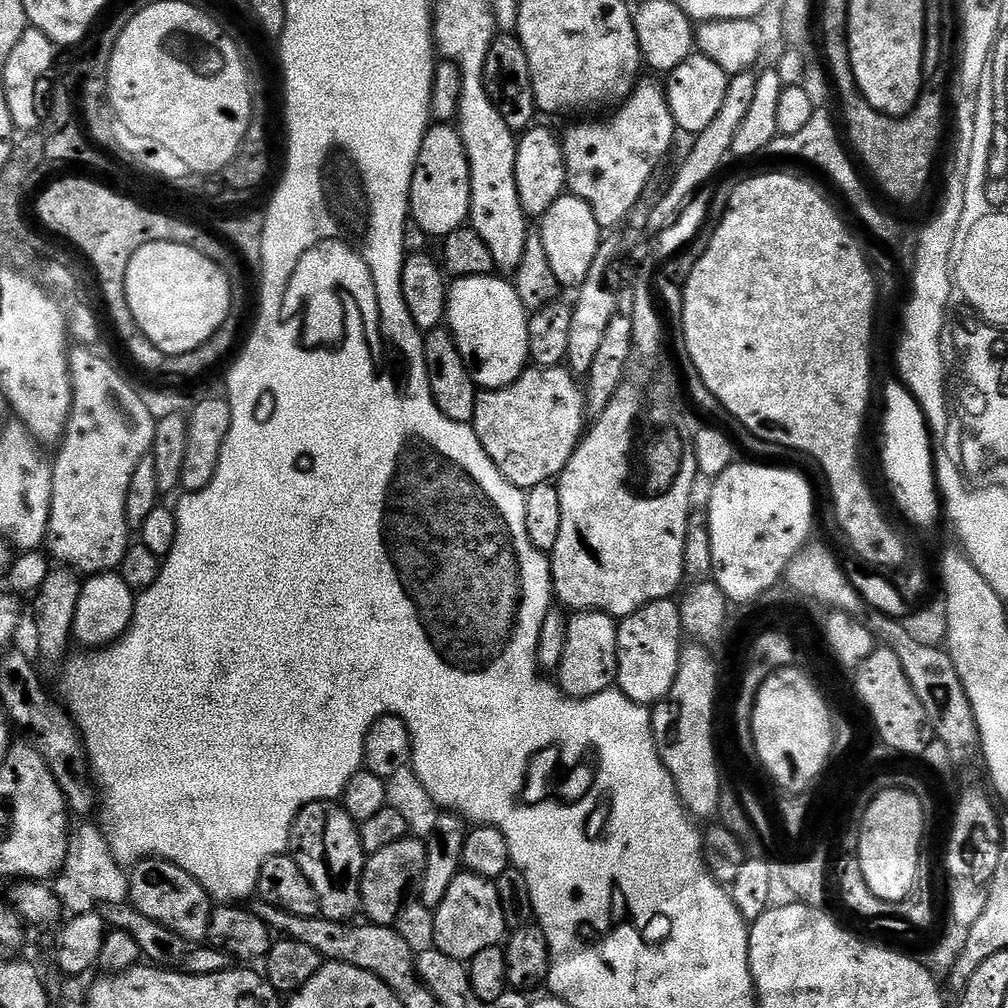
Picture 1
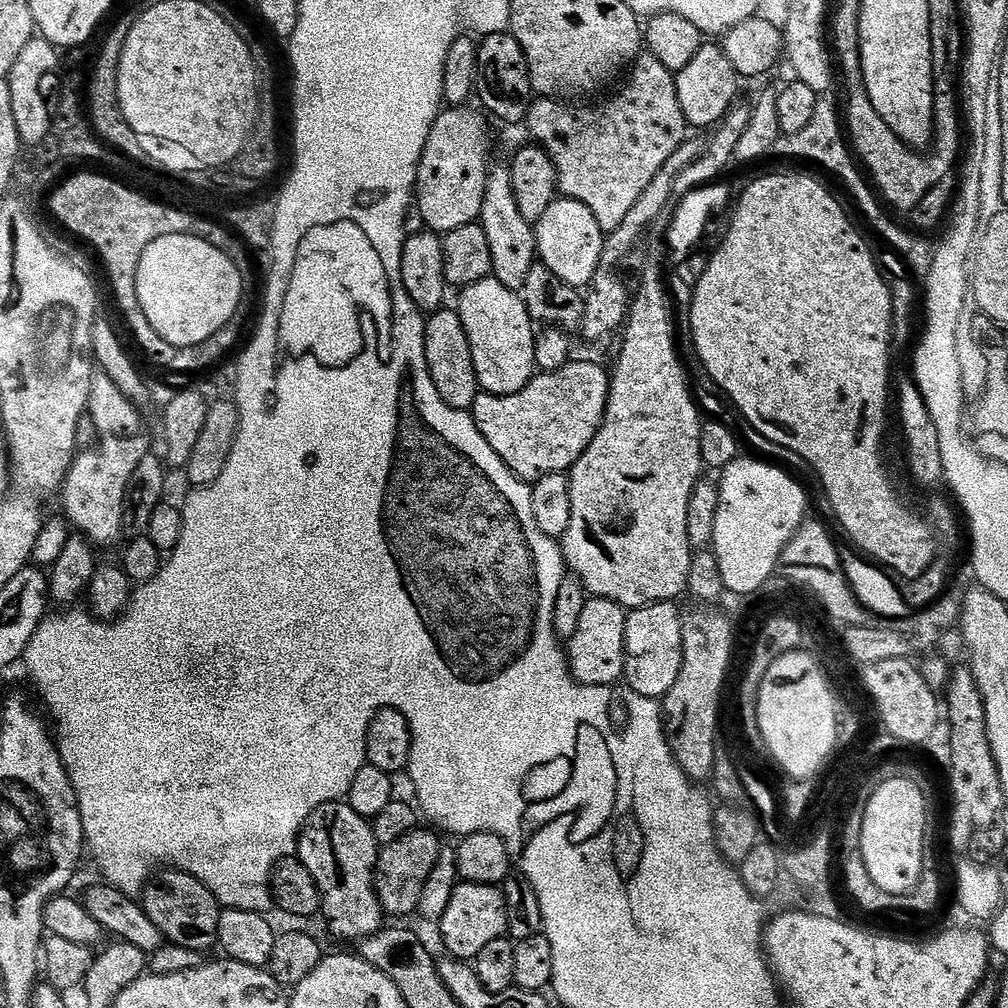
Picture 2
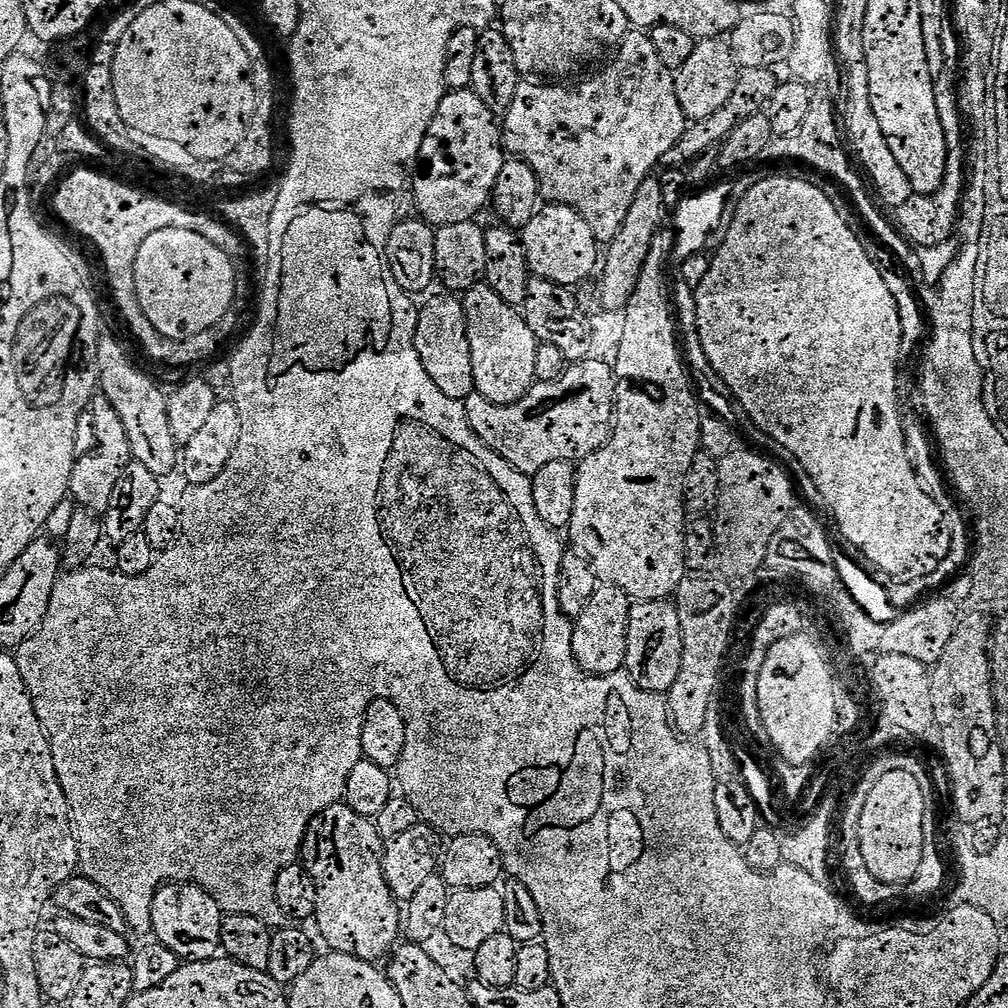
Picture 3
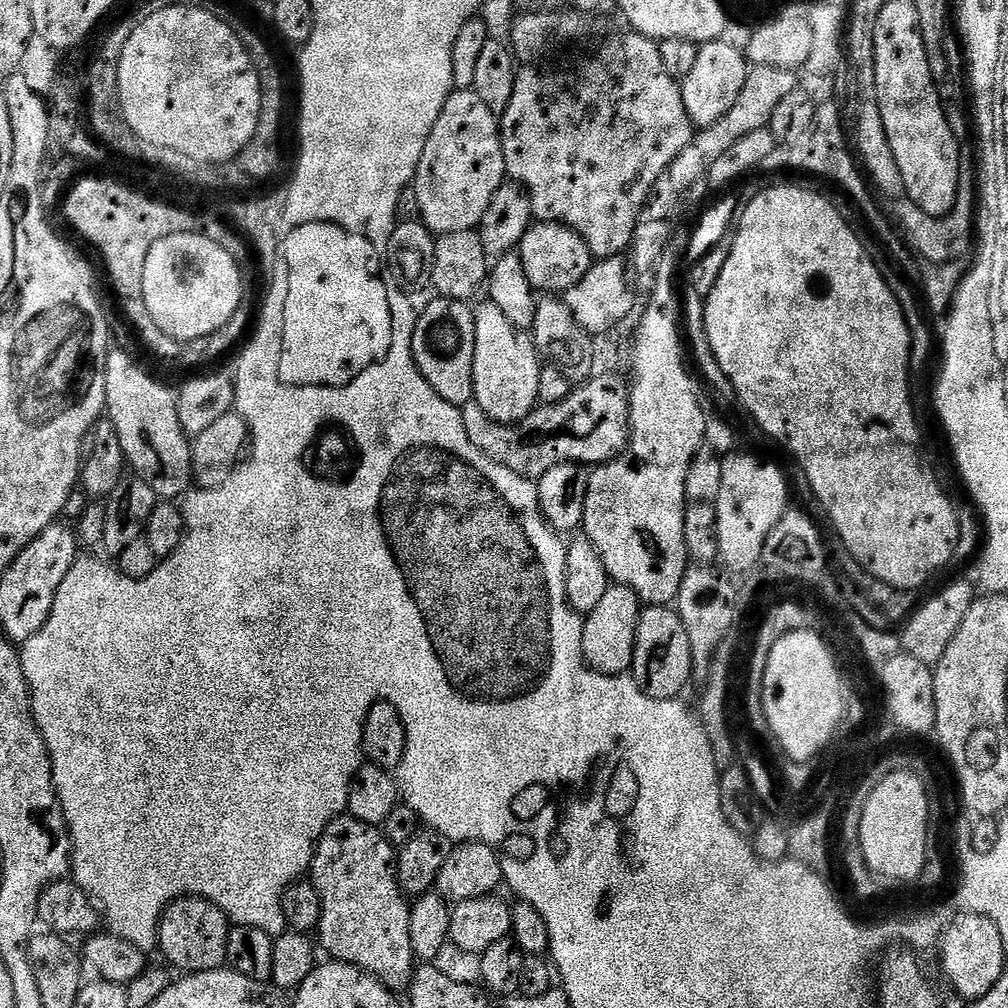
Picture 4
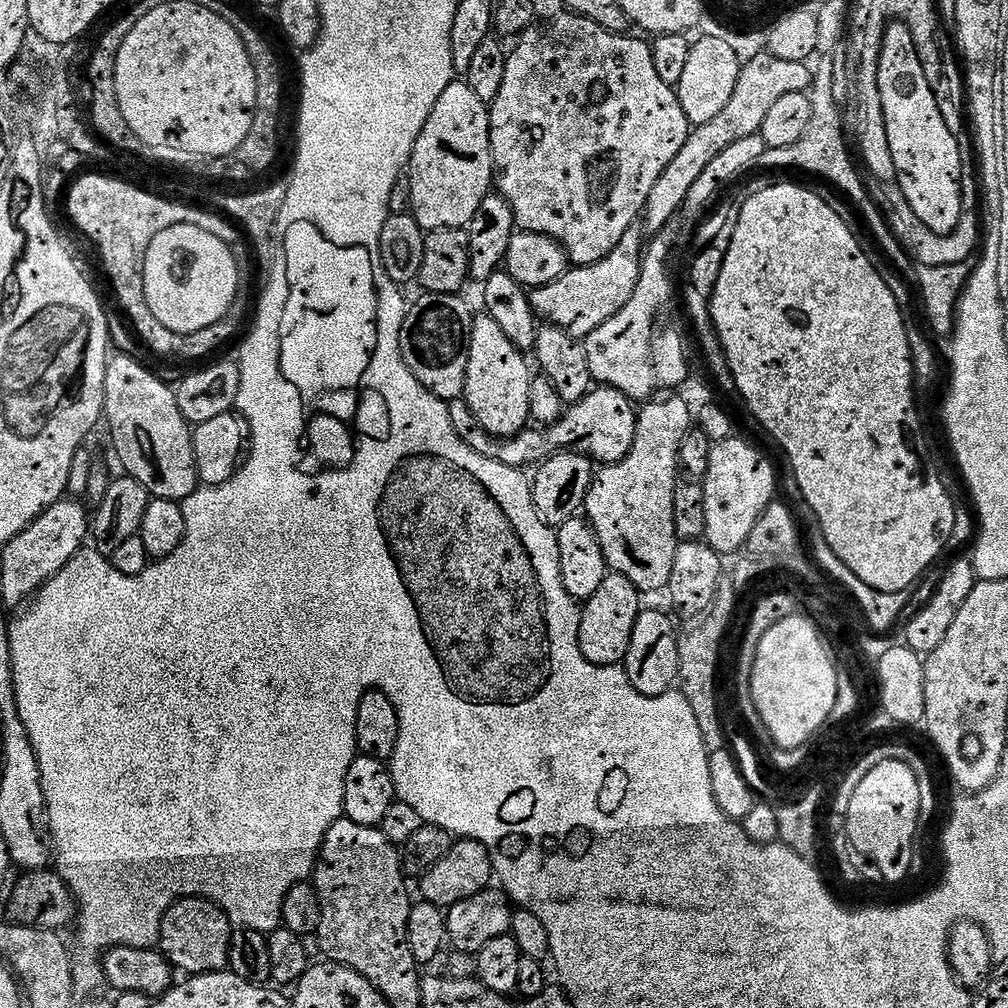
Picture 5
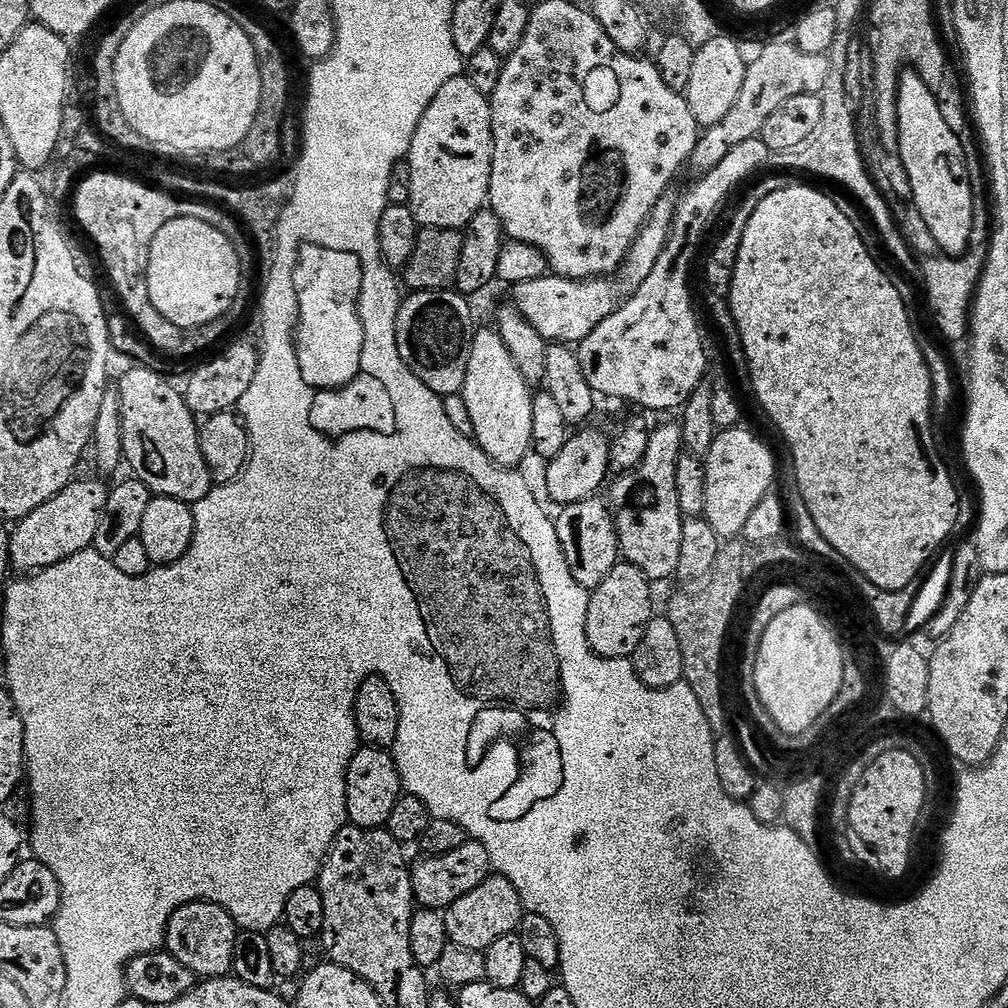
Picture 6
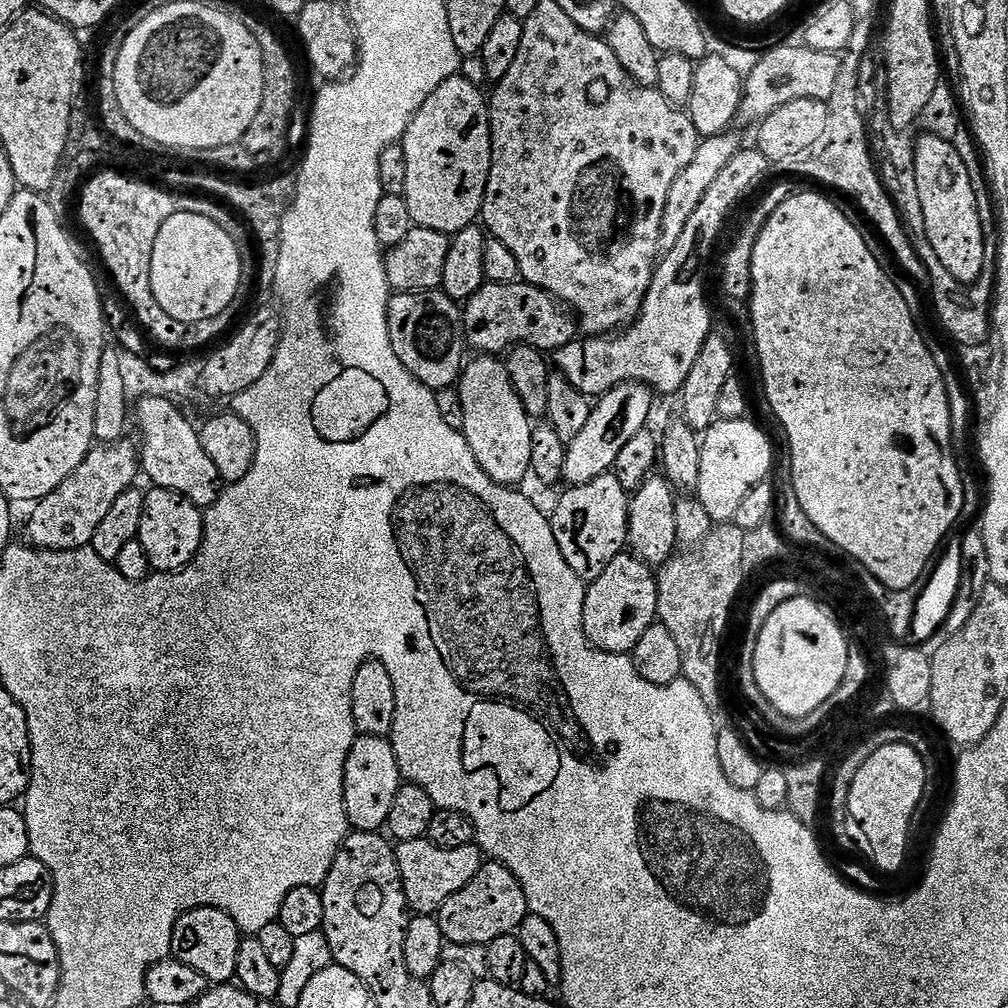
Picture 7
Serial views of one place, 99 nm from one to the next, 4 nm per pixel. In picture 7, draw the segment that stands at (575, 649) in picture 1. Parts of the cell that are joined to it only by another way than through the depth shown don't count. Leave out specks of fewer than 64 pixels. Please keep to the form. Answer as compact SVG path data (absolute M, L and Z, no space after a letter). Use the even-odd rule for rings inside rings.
M621 554L602 570L597 580L587 585L584 594L584 632L588 635L588 643L602 652L631 653L638 646L638 638L646 634L650 625L657 623L656 607L658 606L658 590L653 569L635 554Z

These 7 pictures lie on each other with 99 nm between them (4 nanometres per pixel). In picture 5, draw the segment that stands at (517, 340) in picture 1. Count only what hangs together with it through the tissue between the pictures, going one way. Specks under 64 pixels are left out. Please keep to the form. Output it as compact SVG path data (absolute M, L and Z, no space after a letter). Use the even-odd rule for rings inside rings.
M481 314L473 319L463 399L467 400L474 418L497 438L514 437L529 427L530 386L534 372L524 360L527 360L525 353L506 338L492 316Z

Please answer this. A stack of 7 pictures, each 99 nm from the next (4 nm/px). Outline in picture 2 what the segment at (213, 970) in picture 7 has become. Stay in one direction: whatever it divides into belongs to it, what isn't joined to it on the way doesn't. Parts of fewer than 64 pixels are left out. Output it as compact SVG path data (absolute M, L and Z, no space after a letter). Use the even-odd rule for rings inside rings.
M175 870L157 871L144 886L142 907L150 922L158 926L169 945L203 954L208 952L207 948L217 947L222 905L215 894L190 873Z

